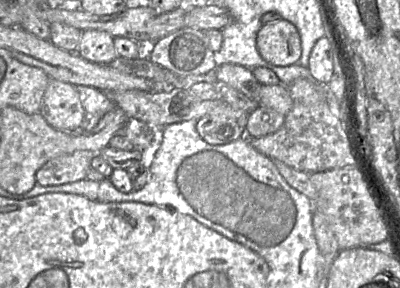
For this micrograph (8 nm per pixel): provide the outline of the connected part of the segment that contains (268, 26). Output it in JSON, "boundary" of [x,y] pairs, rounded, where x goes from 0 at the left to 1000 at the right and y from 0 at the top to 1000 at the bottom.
{"boundary":[[[708,63],[655,87],[643,115],[640,167],[663,212],[693,229],[743,222],[755,191],[743,97]]]}

